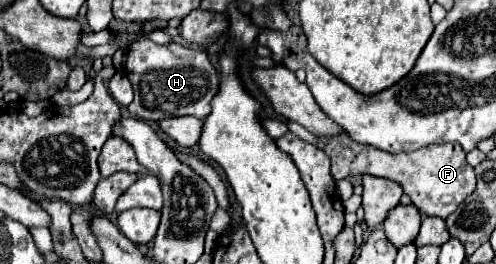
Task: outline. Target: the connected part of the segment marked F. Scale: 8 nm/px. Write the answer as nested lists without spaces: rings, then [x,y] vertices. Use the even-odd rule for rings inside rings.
[[[288,123],[288,127],[302,141],[308,141],[308,143],[326,151],[326,155],[332,161],[332,177],[336,181],[350,177],[350,175],[362,175],[362,173],[398,181],[404,187],[404,193],[410,195],[412,203],[426,215],[446,219],[476,189],[474,167],[468,165],[464,149],[456,143],[432,145],[432,147],[422,147],[422,149],[412,151],[412,153],[392,155],[392,153],[380,151],[378,147],[372,147],[372,145],[364,145],[364,143],[360,145],[354,139],[350,139],[346,133],[336,135],[336,137],[314,137],[302,125]]]

